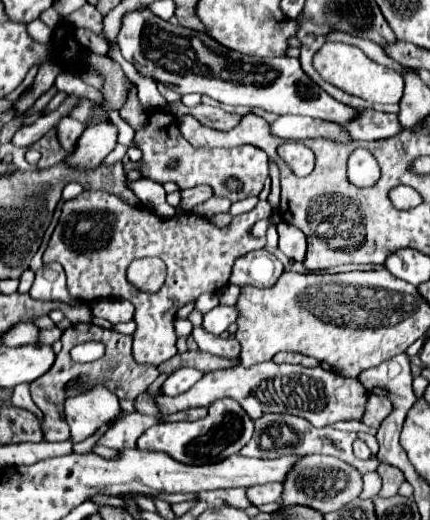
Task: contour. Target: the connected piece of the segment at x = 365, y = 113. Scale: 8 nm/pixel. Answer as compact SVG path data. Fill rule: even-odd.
M363 109L355 121L347 125L347 131L355 141L377 141L389 139L401 133L401 123L393 113L379 113L373 109Z

